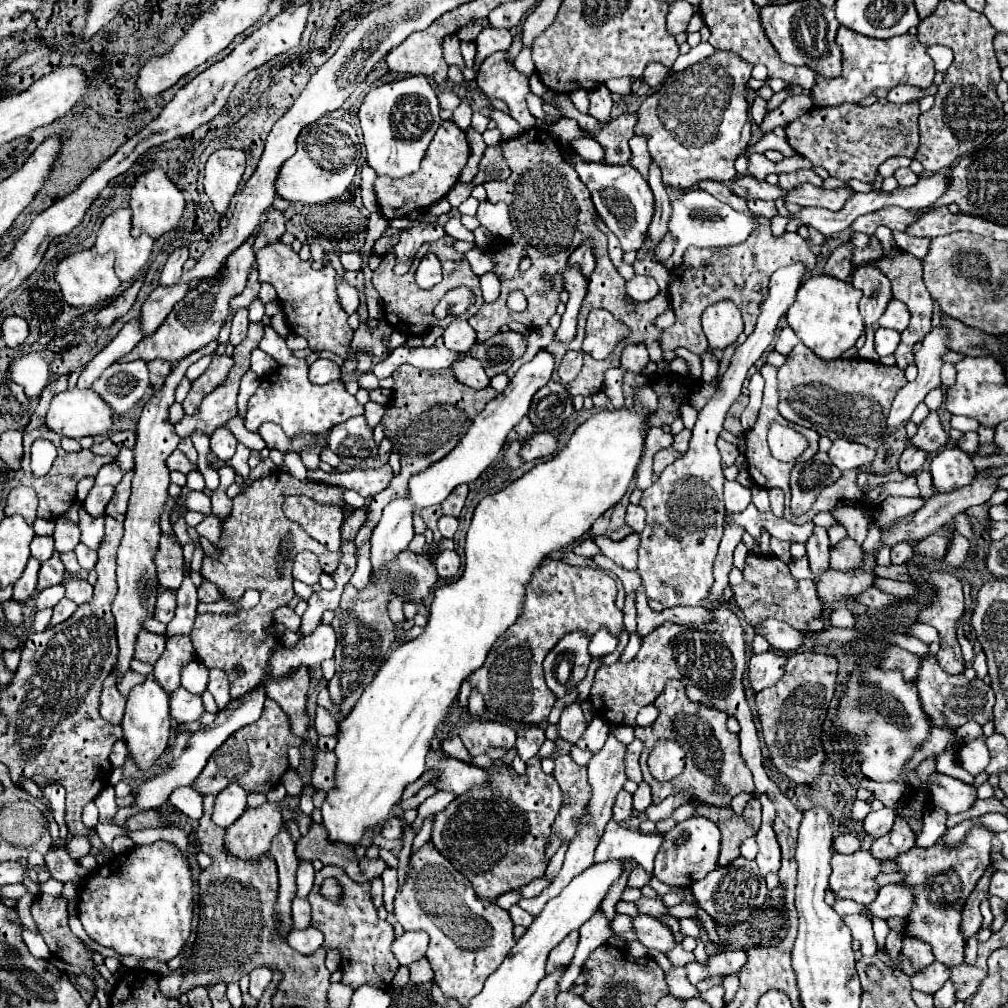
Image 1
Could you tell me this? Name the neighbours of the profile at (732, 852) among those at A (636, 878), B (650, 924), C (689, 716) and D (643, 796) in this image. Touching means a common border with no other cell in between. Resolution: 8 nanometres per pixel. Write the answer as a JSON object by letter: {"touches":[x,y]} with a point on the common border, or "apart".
{"A":"apart","B":"apart","C":{"touches":[715,805]},"D":"apart"}

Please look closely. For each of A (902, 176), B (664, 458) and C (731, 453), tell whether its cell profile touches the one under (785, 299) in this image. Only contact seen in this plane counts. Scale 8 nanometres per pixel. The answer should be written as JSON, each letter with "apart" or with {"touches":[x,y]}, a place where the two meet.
{"A":"apart","B":{"touches":[669,465]},"C":{"touches":[719,453]}}

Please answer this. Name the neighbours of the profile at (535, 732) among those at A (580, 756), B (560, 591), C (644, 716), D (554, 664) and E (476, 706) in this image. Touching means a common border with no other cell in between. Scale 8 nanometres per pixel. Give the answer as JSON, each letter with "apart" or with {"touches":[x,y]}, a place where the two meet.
{"A":"apart","B":{"touches":[528,724]},"C":"apart","D":"apart","E":"apart"}

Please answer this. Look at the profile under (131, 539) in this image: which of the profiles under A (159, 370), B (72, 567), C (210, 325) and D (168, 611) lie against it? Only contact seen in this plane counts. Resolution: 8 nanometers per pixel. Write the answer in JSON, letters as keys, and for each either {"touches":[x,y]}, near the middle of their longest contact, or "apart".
{"A":{"touches":[165,377]},"B":"apart","C":{"touches":[194,350]},"D":{"touches":[154,602]}}

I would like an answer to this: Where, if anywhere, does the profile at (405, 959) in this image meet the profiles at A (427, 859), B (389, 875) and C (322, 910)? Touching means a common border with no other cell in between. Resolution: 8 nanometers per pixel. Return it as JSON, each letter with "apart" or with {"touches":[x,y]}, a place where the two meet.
{"A":{"touches":[427,936]},"B":"apart","C":{"touches":[392,952]}}

